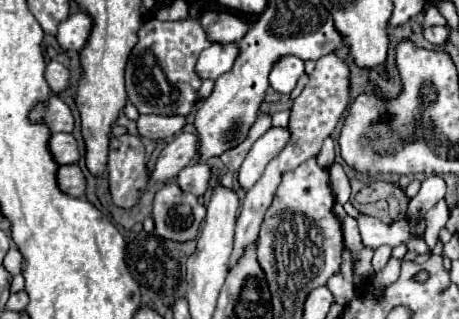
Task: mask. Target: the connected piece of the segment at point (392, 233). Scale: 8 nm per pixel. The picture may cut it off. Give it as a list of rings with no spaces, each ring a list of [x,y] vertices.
[[[361,215],[361,217],[357,217],[357,221],[359,221],[359,231],[361,231],[361,239],[363,239],[365,247],[377,249],[379,245],[389,245],[389,247],[407,245],[407,249],[415,251],[417,255],[431,255],[431,249],[425,243],[425,239],[413,237],[409,233],[409,223],[405,219],[399,219],[393,223],[383,223],[377,217]]]

